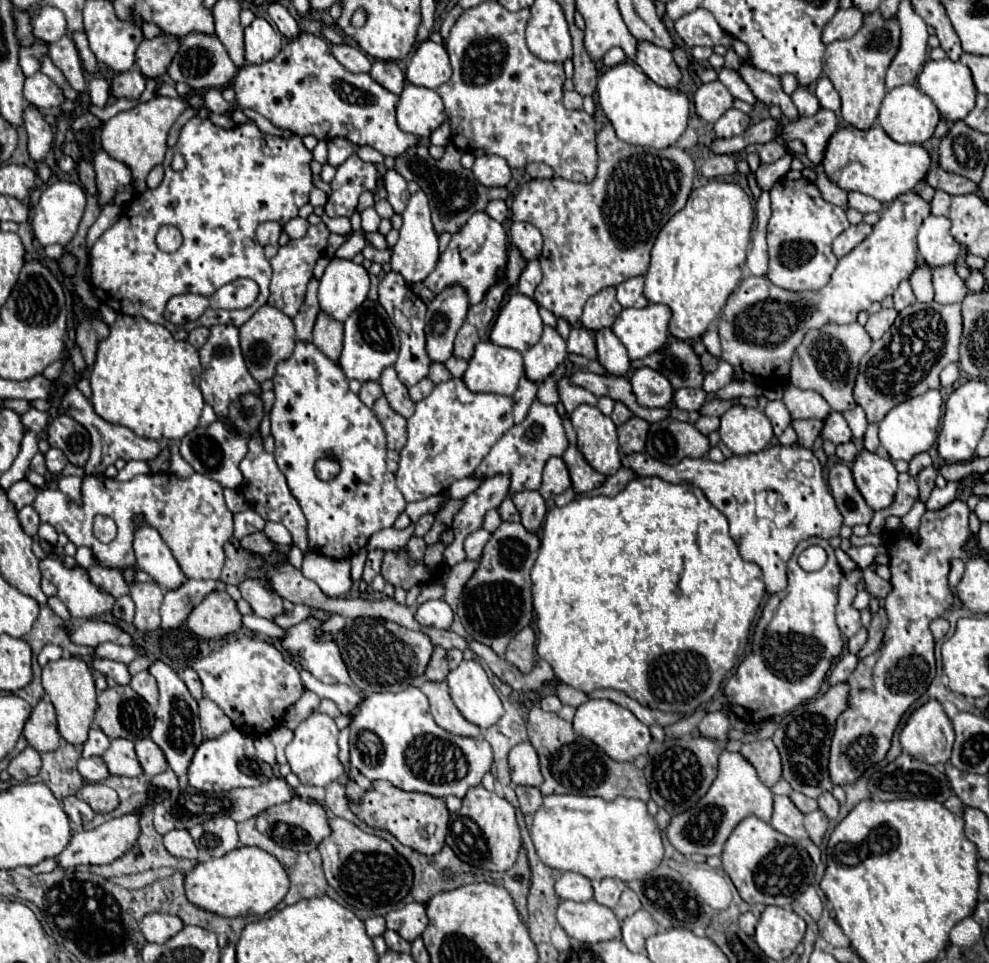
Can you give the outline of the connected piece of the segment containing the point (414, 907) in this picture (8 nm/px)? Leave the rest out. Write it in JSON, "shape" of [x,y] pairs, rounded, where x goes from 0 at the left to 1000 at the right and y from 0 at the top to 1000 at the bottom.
{"shape":[[[414,938],[401,946],[391,948],[391,965],[401,967],[407,975],[418,977],[422,975],[432,963],[432,948],[428,938]]]}

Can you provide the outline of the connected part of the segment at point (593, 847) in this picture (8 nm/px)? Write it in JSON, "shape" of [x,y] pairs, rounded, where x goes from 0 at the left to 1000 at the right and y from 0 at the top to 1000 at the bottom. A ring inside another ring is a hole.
{"shape":[[[553,826],[549,830],[549,836],[541,844],[537,871],[541,875],[543,888],[551,898],[565,904],[587,907],[598,915],[620,911],[636,917],[662,904],[664,898],[670,894],[670,873],[662,850],[656,846],[654,836],[650,832],[636,828],[624,828],[622,832],[612,832],[608,828],[594,828],[594,826]]]}

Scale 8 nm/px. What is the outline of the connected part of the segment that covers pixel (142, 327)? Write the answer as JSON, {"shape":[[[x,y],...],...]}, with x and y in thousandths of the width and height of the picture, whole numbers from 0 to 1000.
{"shape":[[[118,327],[118,333],[110,340],[110,350],[106,350],[98,360],[98,377],[92,381],[90,398],[94,404],[92,418],[100,433],[110,439],[124,441],[139,450],[141,454],[155,458],[181,458],[193,445],[201,441],[205,410],[201,404],[203,377],[199,362],[189,354],[177,354],[165,337],[151,335],[147,329]]]}

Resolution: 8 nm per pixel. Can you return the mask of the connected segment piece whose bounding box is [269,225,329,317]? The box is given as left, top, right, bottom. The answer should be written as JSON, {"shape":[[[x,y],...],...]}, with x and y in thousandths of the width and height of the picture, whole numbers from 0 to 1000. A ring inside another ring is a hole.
{"shape":[[[313,234],[308,246],[304,246],[300,250],[292,250],[290,254],[282,256],[282,263],[274,269],[276,290],[274,290],[272,315],[278,317],[280,321],[284,321],[286,325],[290,325],[292,329],[298,329],[298,325],[306,317],[308,298],[310,298],[310,294],[316,286],[319,271],[327,265],[327,261],[331,256],[331,246],[333,246],[333,242],[331,242],[330,237],[324,237],[323,234]]]}

